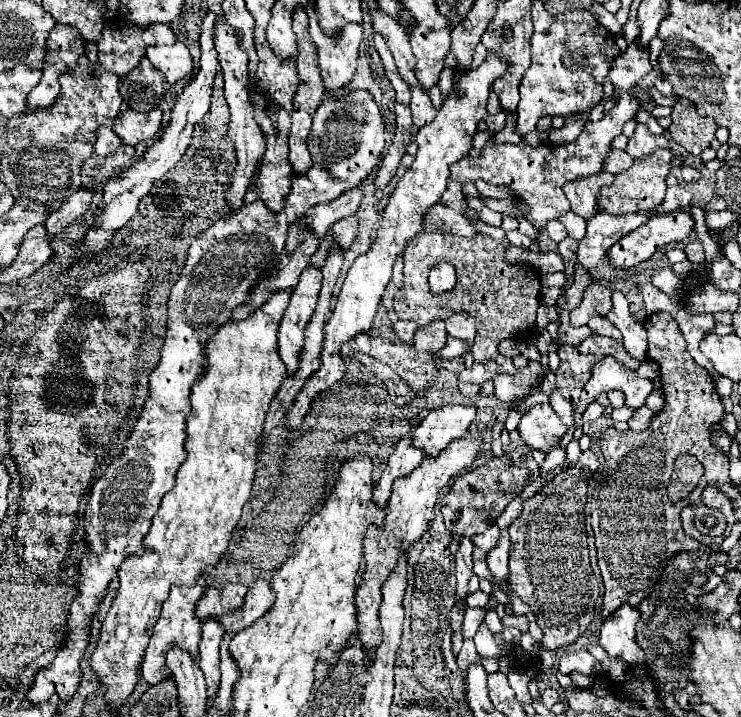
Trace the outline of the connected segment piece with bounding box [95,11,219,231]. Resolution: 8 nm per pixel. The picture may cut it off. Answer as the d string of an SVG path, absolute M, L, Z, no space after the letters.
M207 11L203 25L201 25L201 37L199 37L199 47L201 47L201 67L199 73L189 81L189 85L183 89L183 93L179 95L173 113L171 113L171 121L167 125L167 129L163 129L161 139L157 139L153 143L153 147L145 153L145 159L135 163L131 169L127 169L125 173L121 173L119 179L111 179L105 189L103 189L103 213L97 217L97 225L95 227L103 227L105 231L117 231L121 229L121 223L129 221L131 215L131 207L139 205L139 199L145 197L153 185L155 179L159 179L165 171L169 171L185 153L189 141L191 141L191 133L193 127L203 119L203 115L209 111L209 99L211 99L211 85L213 79L219 71L219 59L217 59L217 49L215 49L215 23L217 23L217 15L213 11Z

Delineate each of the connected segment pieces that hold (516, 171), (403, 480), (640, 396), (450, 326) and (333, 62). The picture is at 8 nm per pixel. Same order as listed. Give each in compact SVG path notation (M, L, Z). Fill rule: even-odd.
M631 43L627 47L625 53L619 53L613 59L611 71L609 71L609 81L615 85L615 107L597 123L587 121L581 135L571 141L571 143L563 143L563 145L555 145L555 143L547 143L547 145L539 145L539 147L531 147L525 141L511 145L511 143L503 143L503 145L491 145L487 143L481 157L473 159L473 157L463 157L461 161L451 165L451 179L453 181L477 181L483 179L491 185L507 185L511 187L517 197L521 197L525 203L529 203L531 211L527 215L529 223L537 229L545 229L547 221L561 217L563 213L569 211L569 201L563 193L563 183L579 179L579 177L587 177L593 173L603 171L601 161L605 159L605 153L611 149L611 141L613 137L621 135L621 127L625 121L633 119L637 109L639 109L639 99L631 93L633 85L637 85L647 73L651 71L649 65L649 49L637 49L637 43Z
M479 433L479 437L475 437L475 439L463 437L463 439L451 441L437 457L433 457L433 455L423 457L423 461L417 469L413 469L405 477L399 477L393 483L393 491L387 501L387 517L385 517L383 527L369 527L365 541L363 541L365 575L363 575L363 583L357 589L357 597L355 597L357 599L359 639L369 653L373 653L373 649L381 641L381 627L379 627L379 617L377 617L379 603L381 603L381 585L393 571L397 557L401 553L405 553L413 545L413 541L417 541L423 535L423 531L427 529L429 521L433 519L433 507L435 507L439 491L451 481L451 477L457 477L459 473L463 473L463 469L467 469L473 463L481 445L483 445L483 439Z
M611 355L599 359L591 369L591 379L585 383L579 403L573 409L575 423L581 421L587 405L593 399L597 399L601 393L609 393L611 389L625 391L627 407L643 407L653 391L653 381L639 377L633 369L625 367Z
M459 311L459 313L453 313L445 319L447 323L447 333L453 335L453 337L461 337L461 339L467 339L469 343L473 343L473 337L475 337L475 317L465 313L465 311Z
M309 1L305 13L309 17L309 35L317 47L319 69L327 89L339 89L351 81L357 67L357 51L363 39L363 27L359 23L347 23L341 33L327 35L315 17L315 5Z

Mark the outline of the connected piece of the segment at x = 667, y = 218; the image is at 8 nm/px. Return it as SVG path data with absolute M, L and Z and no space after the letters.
M675 211L675 213L653 213L649 217L647 223L643 223L639 229L631 231L629 235L625 235L623 239L619 239L607 253L609 257L609 265L615 269L631 269L647 259L653 257L653 253L661 247L665 247L667 243L675 243L675 241L685 241L689 237L689 233L693 231L693 219L689 215L689 211Z

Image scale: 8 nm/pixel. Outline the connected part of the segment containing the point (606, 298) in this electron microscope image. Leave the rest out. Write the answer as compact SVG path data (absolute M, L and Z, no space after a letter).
M589 285L585 289L585 295L583 295L583 301L577 309L571 311L571 325L573 327L579 327L579 325L585 325L591 317L605 317L611 309L611 289L605 287L605 285Z

